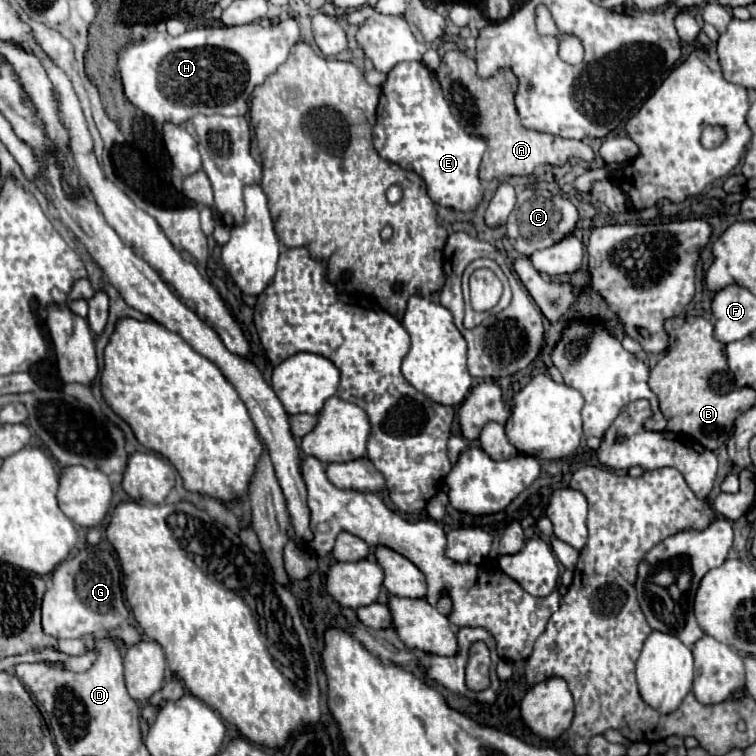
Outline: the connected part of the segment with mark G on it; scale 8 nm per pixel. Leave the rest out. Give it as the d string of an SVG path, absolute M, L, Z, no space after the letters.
M96 546L80 550L52 572L52 584L42 600L42 628L54 638L84 638L118 628L130 616L122 594L122 570L118 560Z

